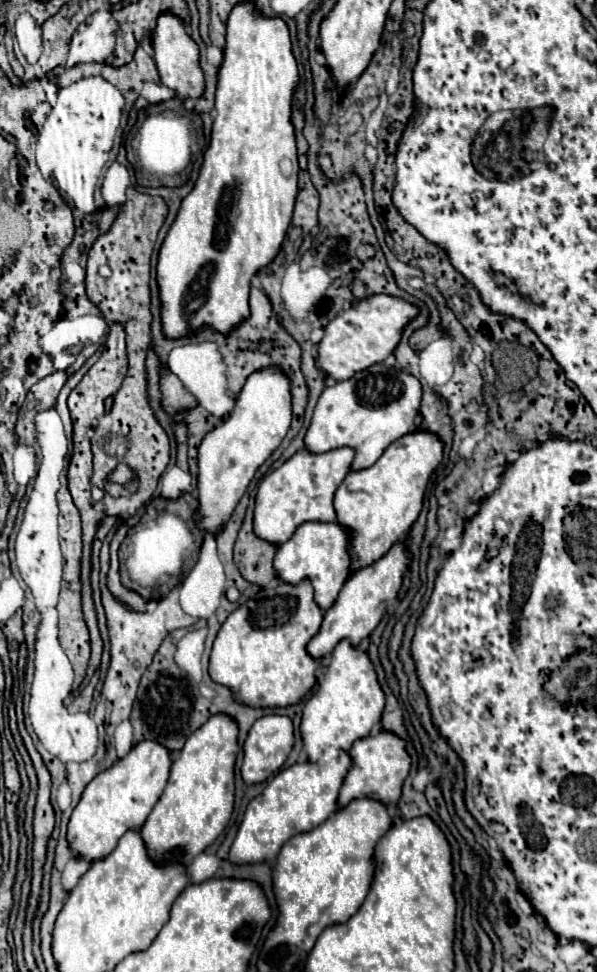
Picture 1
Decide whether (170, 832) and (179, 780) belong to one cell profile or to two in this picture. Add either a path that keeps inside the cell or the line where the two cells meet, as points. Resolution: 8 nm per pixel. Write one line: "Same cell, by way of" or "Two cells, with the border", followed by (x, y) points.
Same cell, by way of (171, 804)

